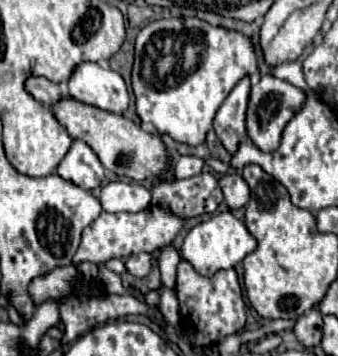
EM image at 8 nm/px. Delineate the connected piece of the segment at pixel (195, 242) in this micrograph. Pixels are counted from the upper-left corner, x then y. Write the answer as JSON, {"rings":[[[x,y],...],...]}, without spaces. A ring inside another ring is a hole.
{"rings":[[[220,212],[216,216],[212,216],[206,222],[200,222],[198,226],[194,226],[186,238],[184,244],[180,248],[180,254],[186,262],[192,264],[192,268],[200,274],[200,276],[214,276],[218,270],[222,268],[232,268],[234,264],[238,264],[246,254],[250,254],[256,248],[256,240],[254,236],[246,230],[246,226],[232,216],[232,212]]]}

